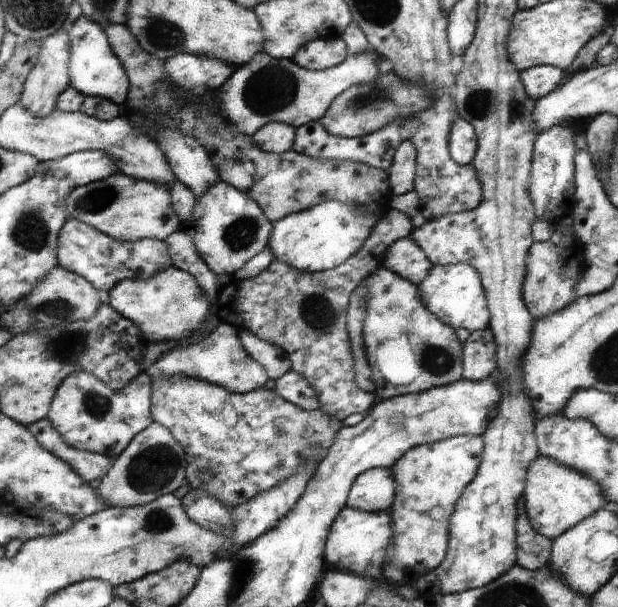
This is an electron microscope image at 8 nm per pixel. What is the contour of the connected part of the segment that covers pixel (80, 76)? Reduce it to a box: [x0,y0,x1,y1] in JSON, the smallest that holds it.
[65,17,129,108]

